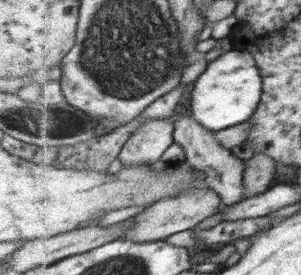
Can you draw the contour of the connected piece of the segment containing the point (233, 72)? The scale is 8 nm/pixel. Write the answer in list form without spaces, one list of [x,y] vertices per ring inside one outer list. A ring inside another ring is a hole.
[[[231,49],[219,57],[197,81],[193,99],[194,118],[211,131],[221,131],[249,121],[263,99],[263,75],[255,73],[255,57],[249,51]]]

